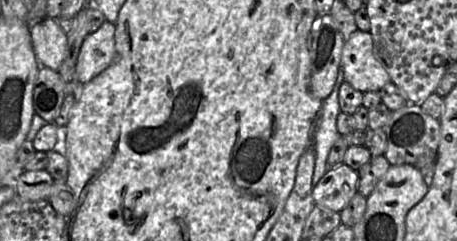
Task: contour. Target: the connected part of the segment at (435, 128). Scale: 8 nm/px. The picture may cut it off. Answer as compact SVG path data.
M406 103L396 111L391 111L389 119L384 126L387 137L387 148L384 156L390 165L410 164L418 169L427 184L428 188L434 179L435 166L437 161L437 151L440 142L440 122L426 114L419 104Z

